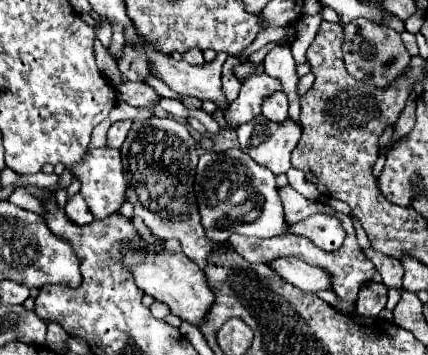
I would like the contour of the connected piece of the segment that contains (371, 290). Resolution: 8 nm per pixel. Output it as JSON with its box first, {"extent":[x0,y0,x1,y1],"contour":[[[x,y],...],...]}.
{"extent":[356,282,388,316],"contour":[[[370,282],[360,290],[358,302],[356,302],[356,314],[364,316],[378,316],[380,310],[386,306],[386,294],[388,288],[384,284]]]}

